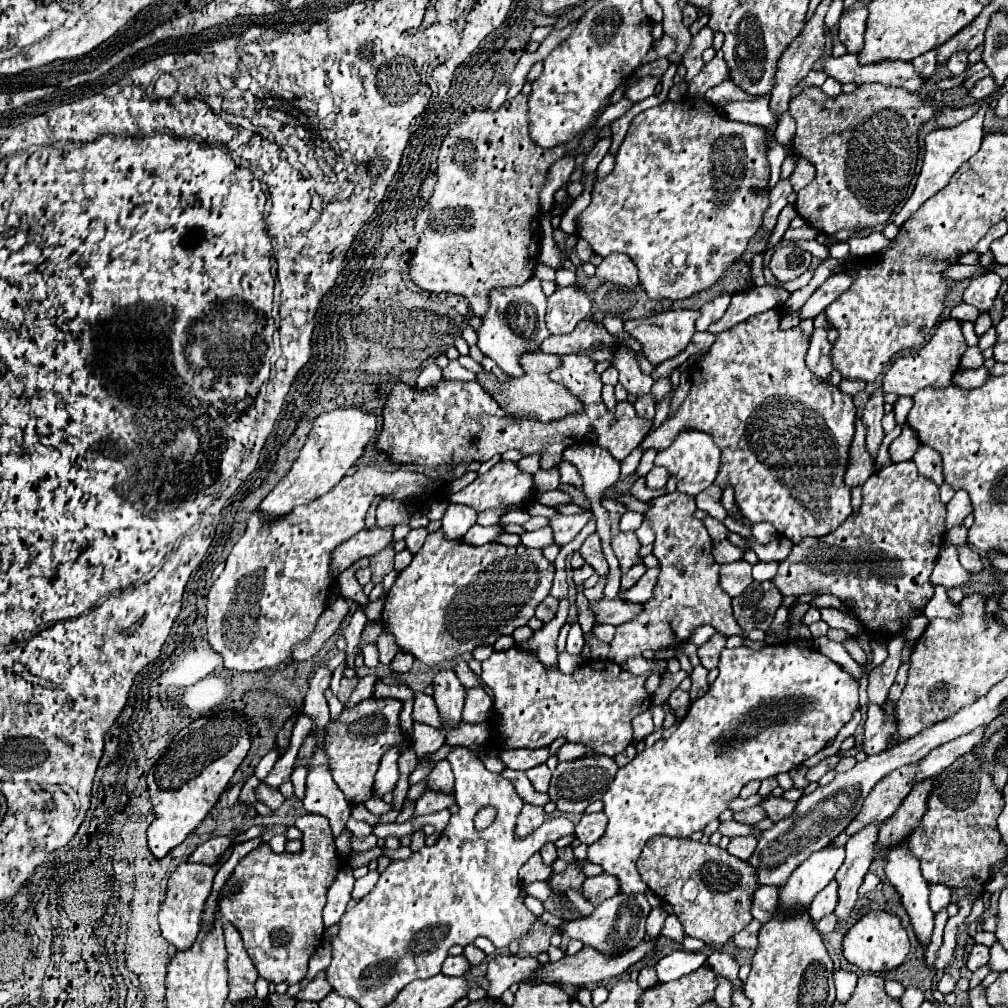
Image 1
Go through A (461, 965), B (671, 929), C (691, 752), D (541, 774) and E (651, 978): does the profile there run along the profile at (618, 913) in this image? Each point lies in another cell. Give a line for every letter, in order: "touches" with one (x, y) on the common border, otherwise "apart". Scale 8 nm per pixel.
A: apart
B: apart
C: touches (632, 892)
D: apart
E: apart

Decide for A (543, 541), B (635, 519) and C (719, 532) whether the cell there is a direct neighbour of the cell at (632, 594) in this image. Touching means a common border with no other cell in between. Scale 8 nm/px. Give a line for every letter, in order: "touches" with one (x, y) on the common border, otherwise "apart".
A: apart
B: apart
C: apart

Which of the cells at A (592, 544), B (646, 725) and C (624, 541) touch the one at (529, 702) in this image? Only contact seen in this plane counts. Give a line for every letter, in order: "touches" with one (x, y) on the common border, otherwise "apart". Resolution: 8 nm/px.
A: apart
B: touches (633, 718)
C: apart

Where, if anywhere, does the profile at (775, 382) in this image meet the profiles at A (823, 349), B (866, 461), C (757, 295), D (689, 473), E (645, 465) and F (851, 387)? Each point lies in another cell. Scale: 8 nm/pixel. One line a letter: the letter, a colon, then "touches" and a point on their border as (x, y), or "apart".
A: touches (813, 372)
B: touches (849, 453)
C: touches (748, 318)
D: touches (708, 435)
E: touches (652, 448)
F: touches (843, 391)

